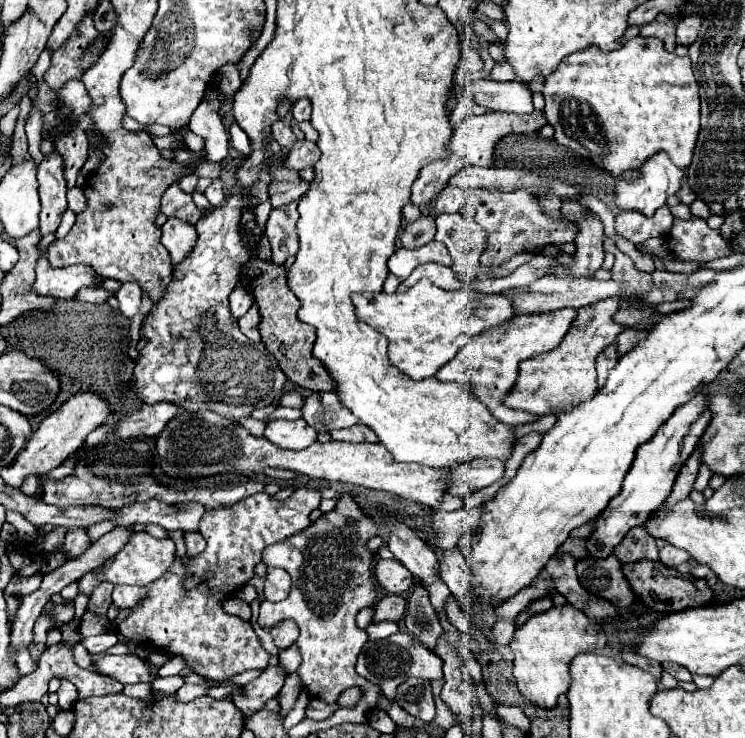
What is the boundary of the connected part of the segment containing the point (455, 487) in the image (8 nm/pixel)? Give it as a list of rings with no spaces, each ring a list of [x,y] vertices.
[[[477,458],[467,464],[451,468],[451,486],[449,494],[469,496],[473,490],[481,490],[505,474],[505,462],[499,458]]]

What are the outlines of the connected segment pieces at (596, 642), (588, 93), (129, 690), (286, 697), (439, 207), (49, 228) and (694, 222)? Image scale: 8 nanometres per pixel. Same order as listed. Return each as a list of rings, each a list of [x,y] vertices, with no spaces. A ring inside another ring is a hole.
[[[571,604],[553,606],[547,612],[531,616],[523,626],[513,634],[509,648],[515,654],[513,676],[517,680],[519,692],[541,708],[553,708],[559,694],[565,694],[569,688],[569,662],[581,652],[595,652],[607,644],[607,636],[601,626],[591,620],[585,612],[577,610]]]
[[[633,38],[621,42],[621,48],[601,52],[587,48],[585,52],[569,54],[545,80],[545,118],[555,128],[555,142],[567,146],[593,164],[619,176],[625,170],[639,168],[649,156],[665,150],[679,168],[691,164],[693,148],[699,134],[699,86],[687,56],[667,52],[657,38]]]
[[[151,683],[126,684],[122,692],[132,698],[147,700],[151,687]]]
[[[293,672],[293,674],[289,674],[289,676],[285,678],[285,684],[283,684],[283,688],[279,690],[279,694],[277,694],[277,700],[279,700],[279,704],[281,704],[279,716],[289,714],[289,710],[295,706],[297,698],[299,698],[299,694],[301,694],[301,688],[303,688],[303,686],[301,686],[301,680],[299,680],[297,672]]]
[[[445,186],[443,192],[435,200],[435,210],[445,212],[445,214],[453,214],[453,212],[459,212],[459,208],[463,208],[465,204],[467,204],[467,192],[463,188]]]
[[[53,154],[45,156],[43,164],[37,168],[37,182],[39,182],[39,198],[41,198],[41,236],[55,234],[61,222],[63,212],[67,210],[67,184],[63,178],[63,156]]]
[[[691,216],[689,220],[675,220],[667,242],[675,256],[681,260],[709,262],[721,256],[729,256],[729,242],[725,242],[719,230],[711,230],[705,220]]]

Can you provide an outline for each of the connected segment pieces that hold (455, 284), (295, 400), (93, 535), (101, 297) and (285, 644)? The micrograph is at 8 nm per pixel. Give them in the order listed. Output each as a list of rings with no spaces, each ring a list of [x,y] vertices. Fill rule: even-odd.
[[[425,262],[425,264],[419,264],[409,278],[405,278],[397,290],[407,290],[411,288],[413,284],[417,284],[421,278],[429,278],[435,286],[439,288],[445,288],[445,290],[457,290],[465,284],[461,284],[461,280],[457,280],[455,272],[451,266],[443,266],[443,264],[435,264],[435,262]]]
[[[291,390],[291,392],[281,394],[281,398],[279,398],[277,404],[279,406],[289,406],[289,408],[303,408],[303,396],[299,392]]]
[[[103,521],[89,527],[89,538],[91,542],[97,541],[101,536],[110,532],[115,527],[112,521]]]
[[[81,288],[77,292],[77,300],[83,300],[83,302],[91,302],[91,304],[103,304],[111,294],[105,292],[103,288]]]
[[[285,620],[271,628],[271,636],[279,650],[287,650],[297,640],[299,628],[297,628],[297,624],[293,624],[293,620]]]

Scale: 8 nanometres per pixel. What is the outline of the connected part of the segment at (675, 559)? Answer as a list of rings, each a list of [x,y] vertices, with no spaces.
[[[657,540],[657,548],[659,548],[659,560],[661,560],[661,564],[665,564],[669,568],[671,566],[677,568],[679,564],[683,564],[683,562],[687,562],[691,558],[689,552],[673,548],[673,544],[669,544],[667,540]]]

